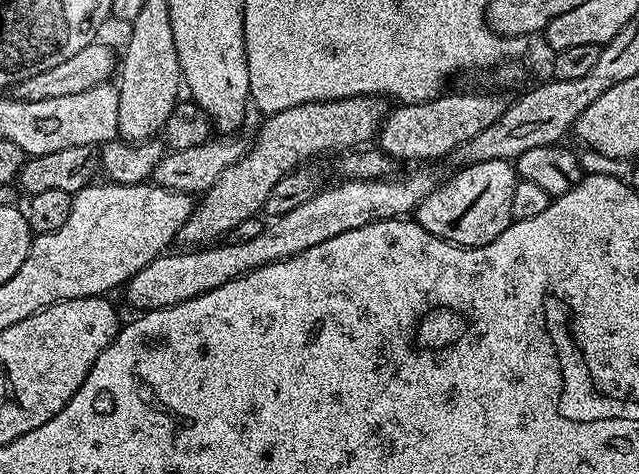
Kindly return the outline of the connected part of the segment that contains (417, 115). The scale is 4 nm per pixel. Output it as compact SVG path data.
M441 93L438 98L428 102L409 102L397 105L396 111L385 117L378 135L379 149L389 158L420 164L431 158L451 155L466 140L478 136L485 128L490 128L502 112L510 105L509 99L500 94L448 94Z

